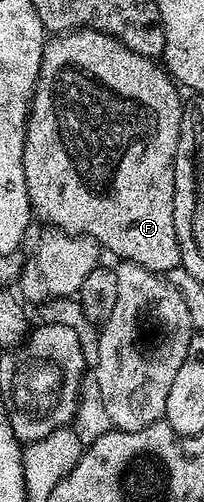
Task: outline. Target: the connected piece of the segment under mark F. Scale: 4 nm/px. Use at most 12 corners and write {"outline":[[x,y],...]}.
{"outline":[[100,30],[43,47],[34,217],[180,269],[185,106]]}

